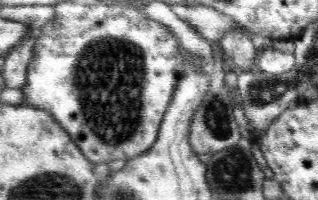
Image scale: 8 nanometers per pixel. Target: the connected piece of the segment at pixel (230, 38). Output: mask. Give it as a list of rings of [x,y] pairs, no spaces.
[[[239,28],[231,30],[220,41],[223,59],[232,61],[234,67],[238,67],[240,71],[250,71],[256,64],[259,54],[251,41],[244,32],[240,32]]]

